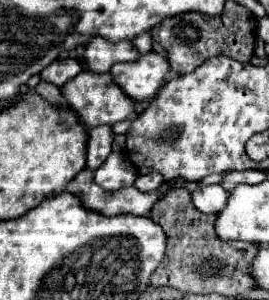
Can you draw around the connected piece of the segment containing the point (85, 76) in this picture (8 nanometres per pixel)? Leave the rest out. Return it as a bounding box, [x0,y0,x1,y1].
[61,71,137,127]

